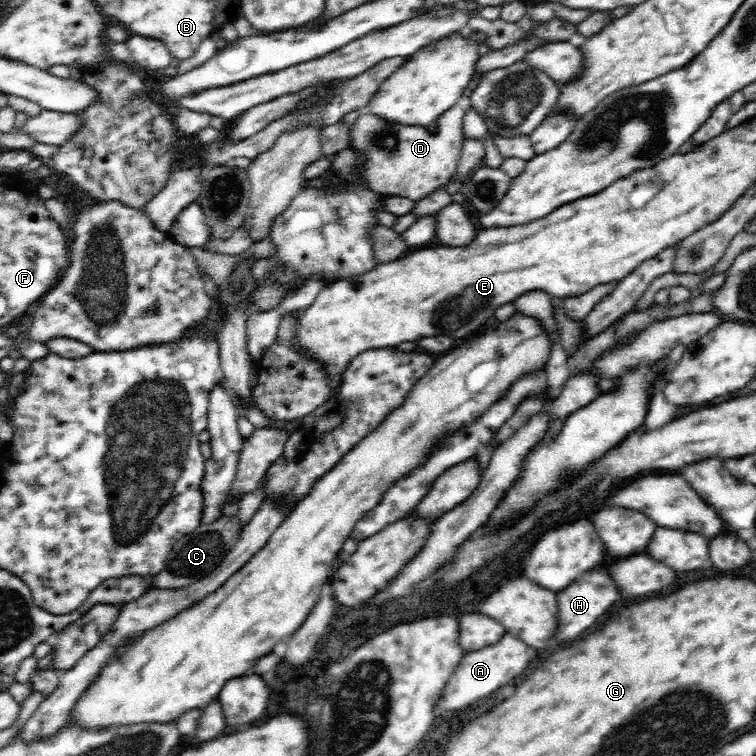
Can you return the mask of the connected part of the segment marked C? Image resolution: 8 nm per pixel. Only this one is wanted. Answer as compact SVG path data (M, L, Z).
M238 514L229 517L224 515L216 520L214 524L199 524L197 529L190 534L178 539L174 543L164 570L151 578L148 590L156 588L183 588L190 584L205 579L211 572L214 572L221 564L230 549L241 539L241 532L244 523L240 521Z

